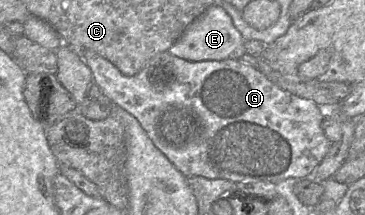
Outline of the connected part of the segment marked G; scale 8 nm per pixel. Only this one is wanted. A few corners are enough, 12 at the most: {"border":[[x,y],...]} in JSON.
{"border":[[237,58],[93,82],[186,177],[309,178],[321,107]]}

